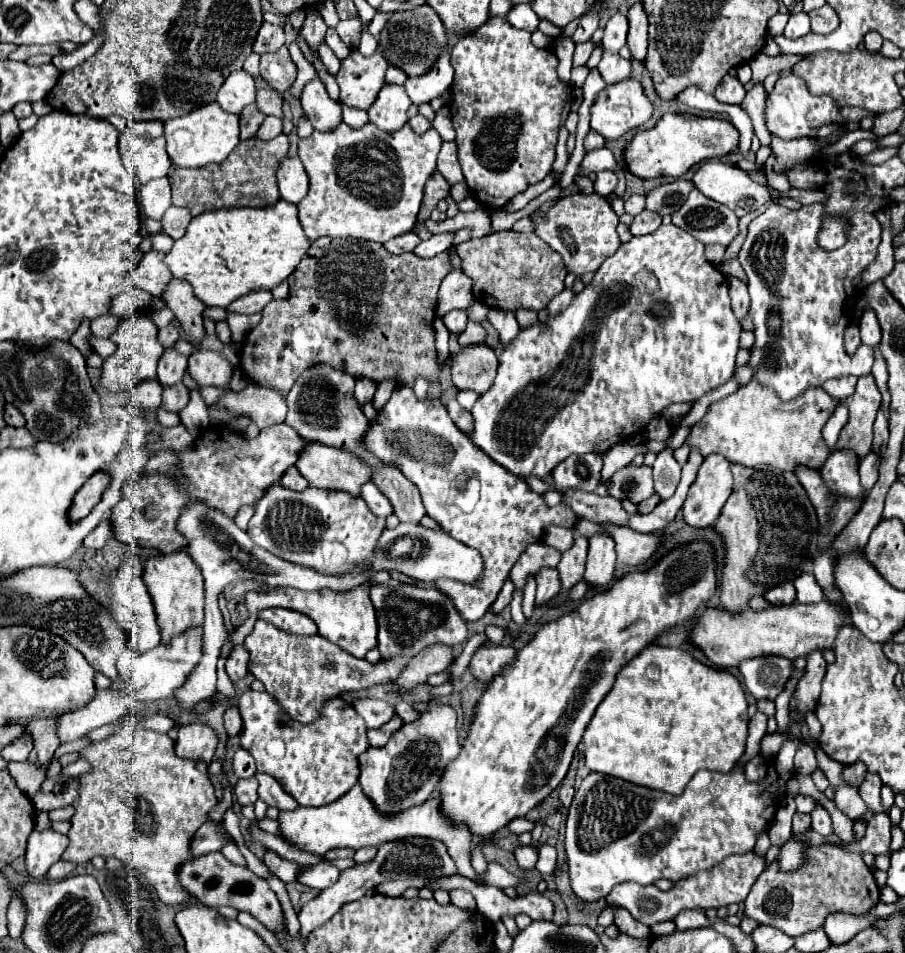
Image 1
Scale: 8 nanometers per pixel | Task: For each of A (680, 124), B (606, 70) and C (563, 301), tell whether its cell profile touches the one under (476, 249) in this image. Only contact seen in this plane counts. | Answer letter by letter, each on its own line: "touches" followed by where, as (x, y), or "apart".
A: apart
B: apart
C: touches (554, 296)

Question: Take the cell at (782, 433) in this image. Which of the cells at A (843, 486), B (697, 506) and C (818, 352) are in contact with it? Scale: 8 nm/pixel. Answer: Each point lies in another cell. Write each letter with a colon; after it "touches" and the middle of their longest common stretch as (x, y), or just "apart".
A: touches (824, 461)
B: touches (719, 454)
C: touches (776, 392)

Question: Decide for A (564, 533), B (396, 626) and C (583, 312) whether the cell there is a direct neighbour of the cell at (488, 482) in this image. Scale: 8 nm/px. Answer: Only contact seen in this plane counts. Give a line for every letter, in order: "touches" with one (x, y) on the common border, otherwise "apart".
A: touches (555, 524)
B: touches (451, 600)
C: touches (494, 459)

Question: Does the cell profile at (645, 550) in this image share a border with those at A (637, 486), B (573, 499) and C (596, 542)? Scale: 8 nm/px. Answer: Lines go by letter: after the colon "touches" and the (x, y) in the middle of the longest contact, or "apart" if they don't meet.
A: apart
B: touches (618, 524)
C: touches (614, 547)

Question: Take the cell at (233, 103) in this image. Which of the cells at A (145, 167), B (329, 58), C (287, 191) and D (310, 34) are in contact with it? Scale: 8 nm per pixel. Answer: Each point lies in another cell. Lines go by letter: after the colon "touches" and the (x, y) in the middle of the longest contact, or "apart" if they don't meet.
A: apart
B: apart
C: apart
D: apart

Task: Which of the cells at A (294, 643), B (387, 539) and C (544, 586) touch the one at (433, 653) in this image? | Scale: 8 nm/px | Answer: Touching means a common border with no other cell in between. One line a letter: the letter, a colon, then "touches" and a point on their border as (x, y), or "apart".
A: touches (403, 669)
B: apart
C: apart

